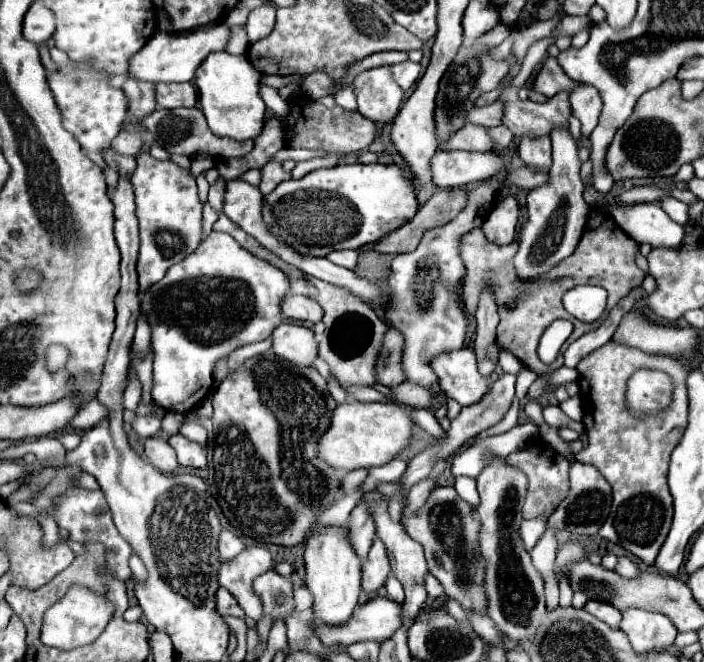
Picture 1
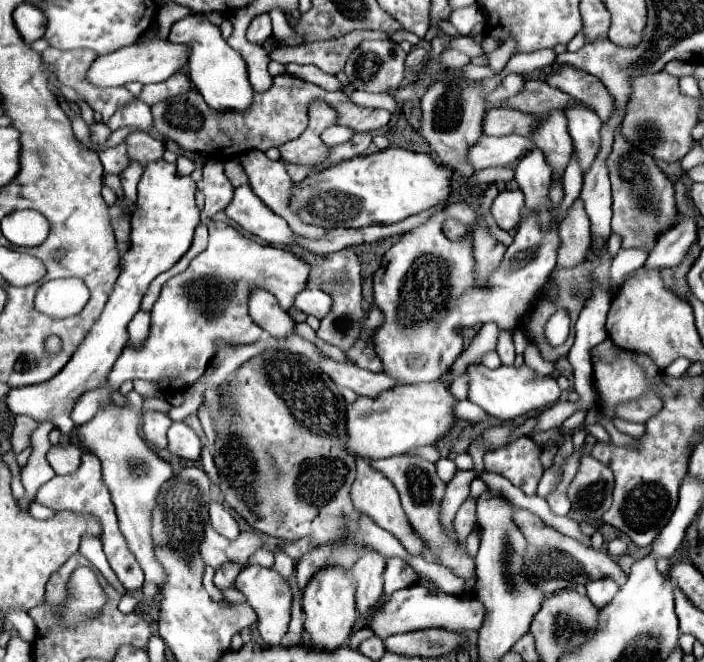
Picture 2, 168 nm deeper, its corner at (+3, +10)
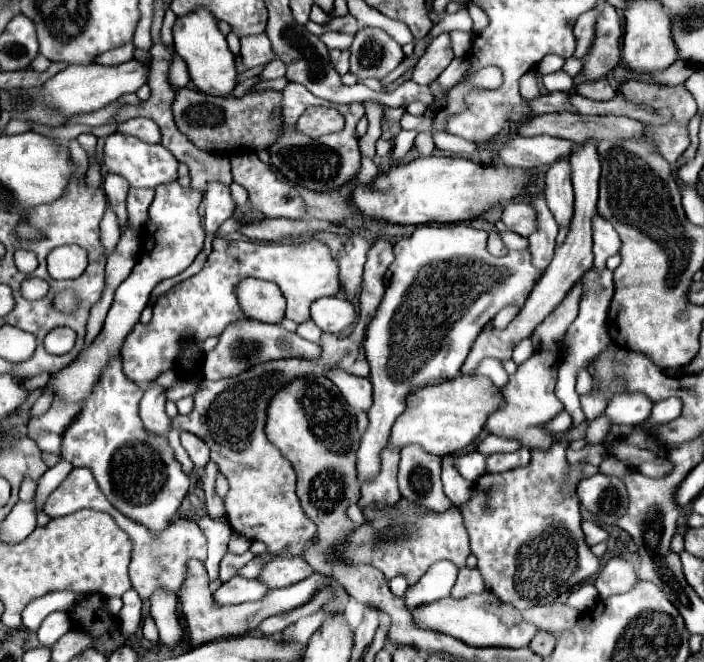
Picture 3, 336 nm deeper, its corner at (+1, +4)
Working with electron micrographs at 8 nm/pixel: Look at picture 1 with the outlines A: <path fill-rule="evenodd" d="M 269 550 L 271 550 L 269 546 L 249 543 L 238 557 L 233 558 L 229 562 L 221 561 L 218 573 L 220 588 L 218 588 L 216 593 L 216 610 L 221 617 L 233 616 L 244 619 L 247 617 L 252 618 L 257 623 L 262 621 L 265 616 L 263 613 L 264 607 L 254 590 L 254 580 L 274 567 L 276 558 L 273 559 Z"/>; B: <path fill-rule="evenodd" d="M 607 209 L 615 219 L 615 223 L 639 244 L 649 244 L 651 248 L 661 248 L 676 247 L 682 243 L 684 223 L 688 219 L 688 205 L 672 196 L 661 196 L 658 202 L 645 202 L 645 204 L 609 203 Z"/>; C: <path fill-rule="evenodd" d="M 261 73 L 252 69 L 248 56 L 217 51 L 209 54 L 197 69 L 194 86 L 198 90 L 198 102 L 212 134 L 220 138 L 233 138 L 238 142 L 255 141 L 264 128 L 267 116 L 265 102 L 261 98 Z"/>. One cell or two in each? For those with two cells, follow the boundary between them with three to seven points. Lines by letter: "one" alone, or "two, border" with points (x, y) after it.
A: two, border (220, 587), (225, 588), (233, 596), (245, 616)
B: two, border (658, 202), (658, 205), (674, 221), (683, 225)
C: one

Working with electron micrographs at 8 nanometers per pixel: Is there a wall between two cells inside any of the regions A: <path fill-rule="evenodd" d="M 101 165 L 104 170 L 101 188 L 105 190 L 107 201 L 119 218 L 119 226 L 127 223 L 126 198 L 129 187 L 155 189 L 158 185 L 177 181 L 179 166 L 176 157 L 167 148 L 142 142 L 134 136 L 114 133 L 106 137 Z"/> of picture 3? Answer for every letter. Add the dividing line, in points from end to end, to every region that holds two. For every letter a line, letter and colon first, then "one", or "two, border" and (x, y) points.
A: two, border (104, 172), (118, 173), (129, 186)

